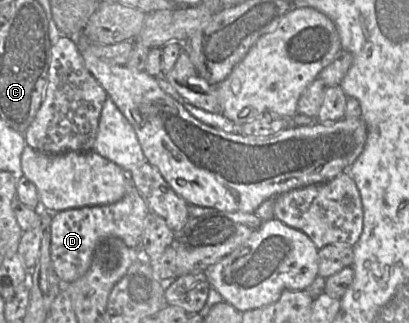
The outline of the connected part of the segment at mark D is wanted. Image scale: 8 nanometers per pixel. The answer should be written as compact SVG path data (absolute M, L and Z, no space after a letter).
M130 182L129 191L119 201L98 206L84 206L53 213L51 223L51 258L56 274L63 283L82 277L90 268L96 247L109 237L120 238L128 247L141 248L145 220L150 210Z

